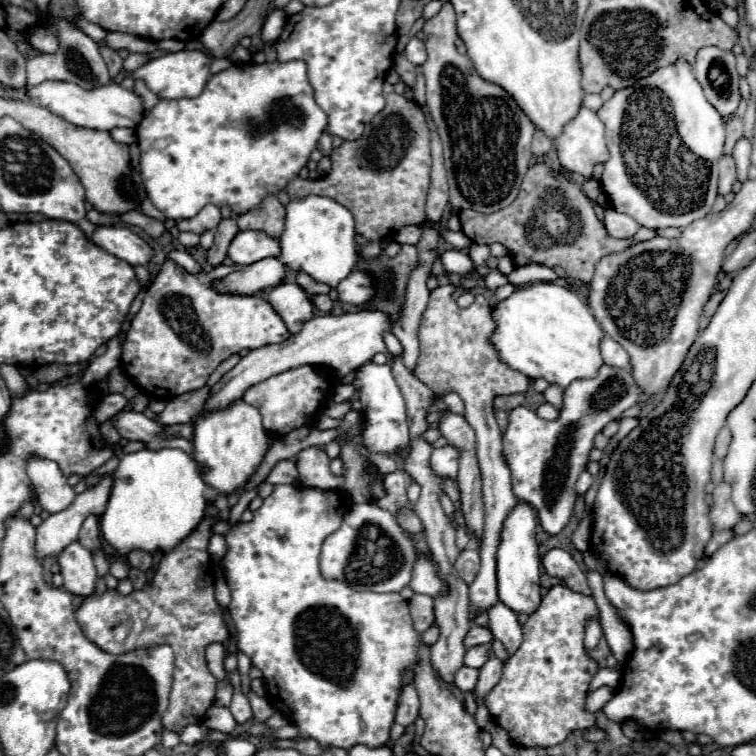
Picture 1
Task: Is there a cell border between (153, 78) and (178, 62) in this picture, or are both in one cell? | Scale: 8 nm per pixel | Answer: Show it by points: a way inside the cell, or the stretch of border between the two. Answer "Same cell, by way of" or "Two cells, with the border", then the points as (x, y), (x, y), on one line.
Same cell, by way of (163, 67)

